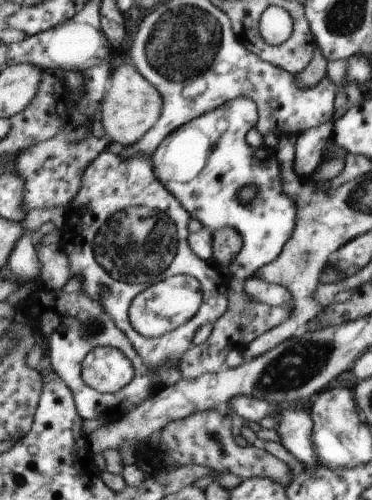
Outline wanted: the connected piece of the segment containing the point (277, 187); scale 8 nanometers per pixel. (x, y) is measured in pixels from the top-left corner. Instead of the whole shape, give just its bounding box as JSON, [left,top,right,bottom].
[152,97,298,280]

